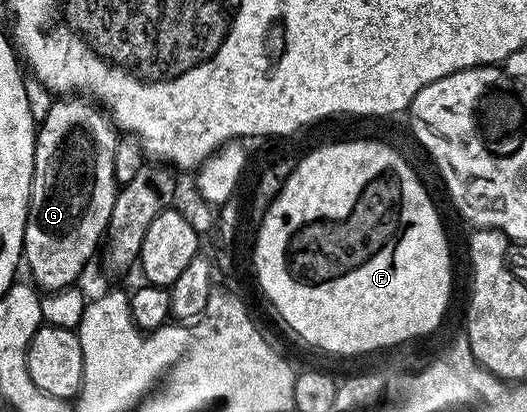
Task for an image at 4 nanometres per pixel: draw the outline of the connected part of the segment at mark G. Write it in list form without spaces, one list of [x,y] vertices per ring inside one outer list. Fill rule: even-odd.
[[[79,94],[56,100],[59,101],[48,110],[44,120],[42,117],[37,128],[33,182],[29,190],[29,210],[23,239],[22,263],[31,271],[30,279],[44,293],[72,287],[78,281],[75,279],[86,270],[87,263],[94,256],[96,259],[107,223],[113,214],[117,191],[113,158],[121,139],[110,115],[98,103]]]

